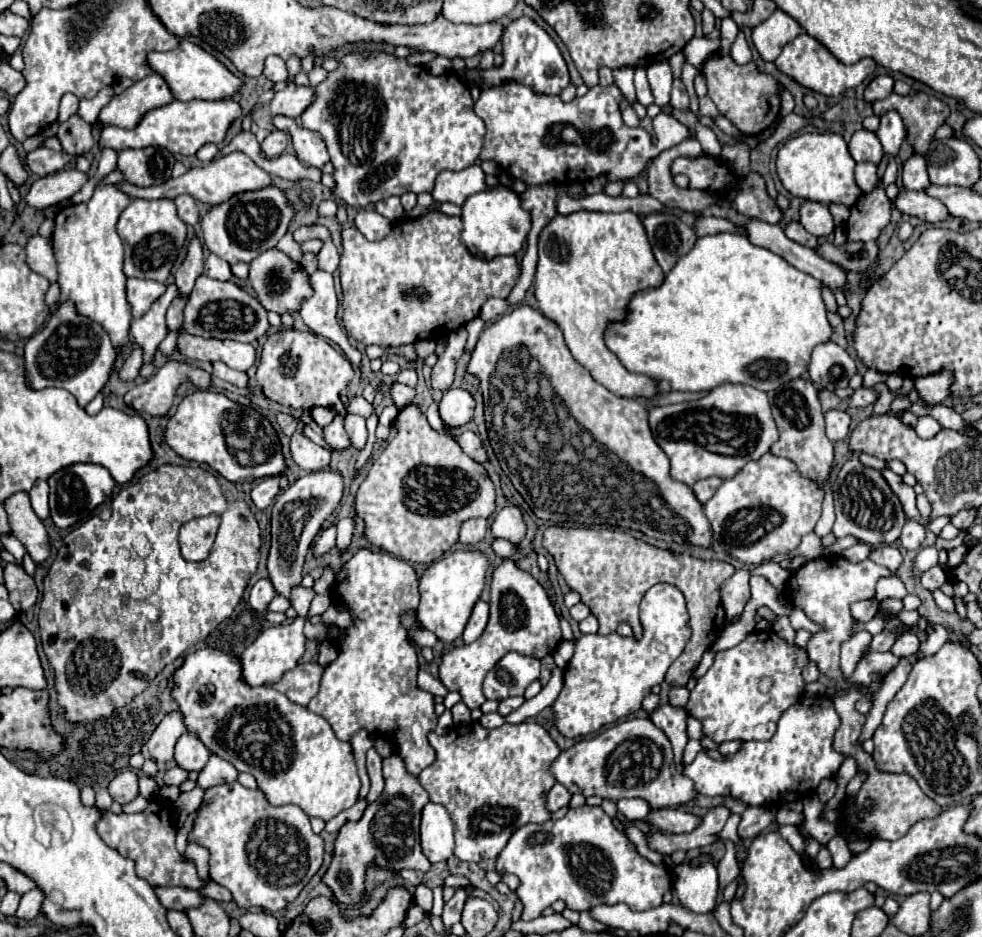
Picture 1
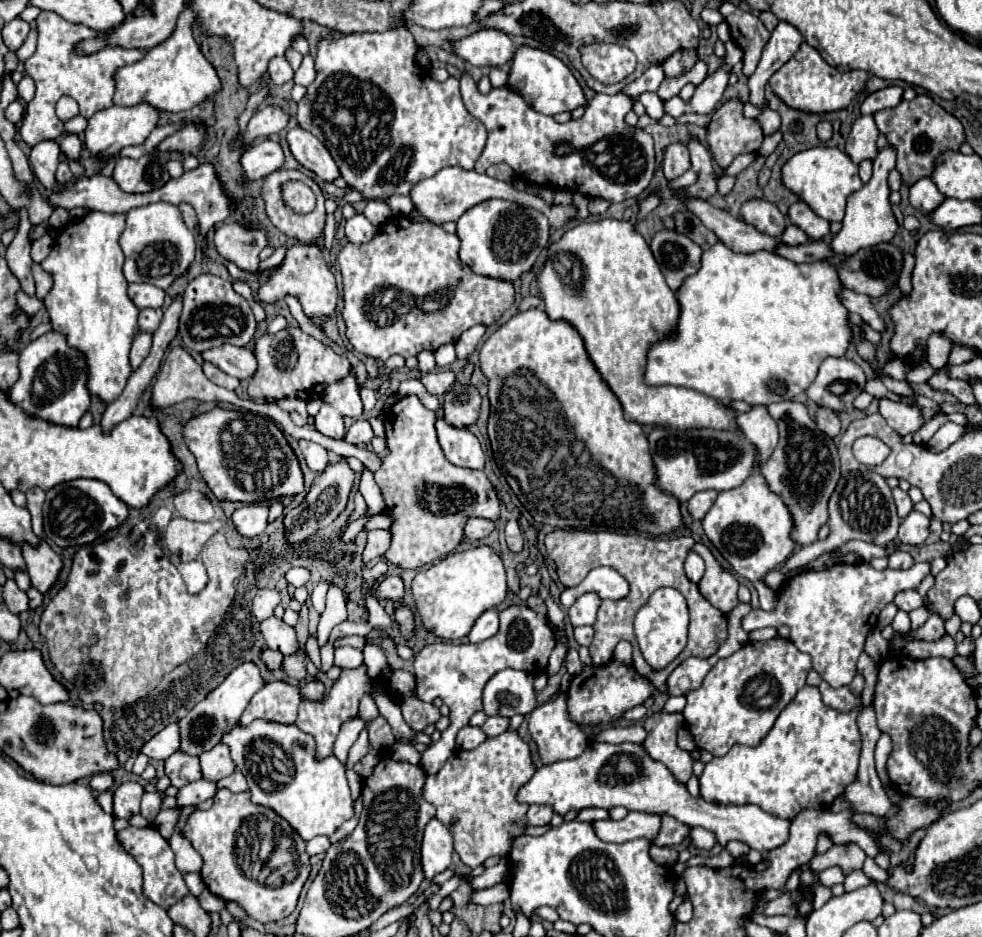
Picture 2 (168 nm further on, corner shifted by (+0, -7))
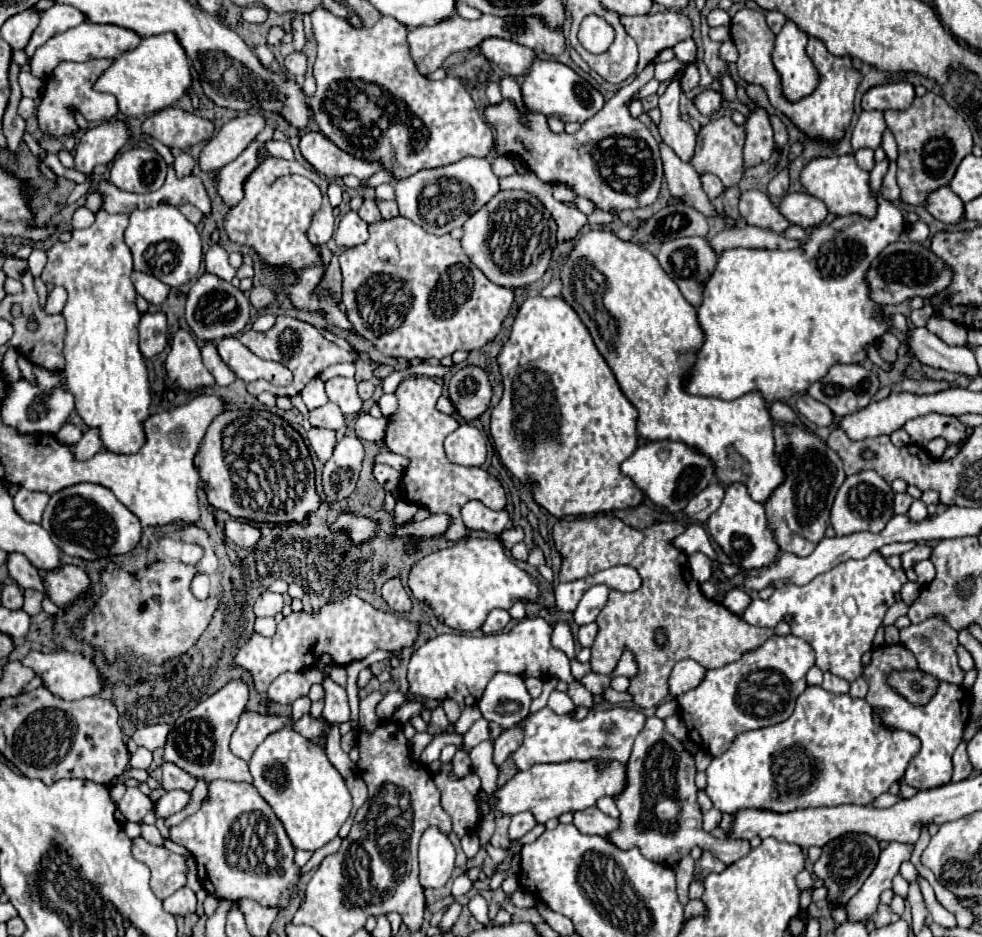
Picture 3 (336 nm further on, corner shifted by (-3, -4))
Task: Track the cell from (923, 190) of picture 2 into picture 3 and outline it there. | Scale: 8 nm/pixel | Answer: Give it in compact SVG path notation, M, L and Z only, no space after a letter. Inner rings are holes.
M949 186L931 192L931 196L927 196L925 208L933 218L945 224L957 224L963 220L963 202L951 192Z

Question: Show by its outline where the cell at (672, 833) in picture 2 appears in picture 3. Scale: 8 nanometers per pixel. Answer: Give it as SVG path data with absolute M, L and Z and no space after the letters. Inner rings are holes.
M649 716L643 730L635 738L633 754L627 762L627 786L623 794L615 798L621 812L621 828L607 838L623 850L637 846L645 858L667 866L687 856L693 846L709 850L727 866L747 856L751 850L747 840L713 838L701 828L695 772L693 756L665 730L665 722L661 718Z

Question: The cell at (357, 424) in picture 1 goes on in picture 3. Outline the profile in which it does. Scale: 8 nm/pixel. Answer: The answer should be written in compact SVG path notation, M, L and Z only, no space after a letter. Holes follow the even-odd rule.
M361 414L355 422L355 434L361 440L381 440L385 436L385 428L387 428L387 420L385 418L373 418L371 414Z

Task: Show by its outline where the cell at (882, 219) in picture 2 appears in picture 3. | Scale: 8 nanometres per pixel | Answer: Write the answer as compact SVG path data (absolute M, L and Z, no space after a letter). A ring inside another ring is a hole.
M885 158L883 162L877 162L875 168L871 170L871 190L875 192L875 198L877 198L877 216L875 218L865 218L865 216L859 216L859 214L849 214L849 216L837 216L827 228L825 226L819 226L813 230L813 234L809 236L809 242L805 242L801 248L795 248L795 250L751 250L751 248L731 248L731 250L723 250L719 256L717 256L717 266L711 274L711 278L707 282L703 282L703 302L701 306L697 308L697 318L699 318L699 326L705 334L705 342L701 346L701 350L697 352L695 356L695 362L689 370L689 376L683 384L683 390L689 392L689 394L697 394L697 396L715 396L715 398L721 398L721 400L735 400L735 398L741 398L749 392L761 392L761 396L767 400L767 402L777 402L777 400L785 400L785 398L791 398L793 394L803 394L807 392L807 388L811 384L815 384L817 380L821 380L827 370L833 366L833 364L859 364L863 362L865 358L865 344L871 344L871 342L877 342L885 332L887 332L887 324L885 322L879 322L873 318L873 312L879 308L871 298L869 298L869 290L867 290L867 284L865 284L865 274L867 274L867 268L871 264L871 260L891 242L897 242L899 240L899 234L903 232L903 216L899 212L899 208L895 208L889 200L883 198L881 194L881 182L883 182L883 176L887 174L887 168L889 168L889 160Z

